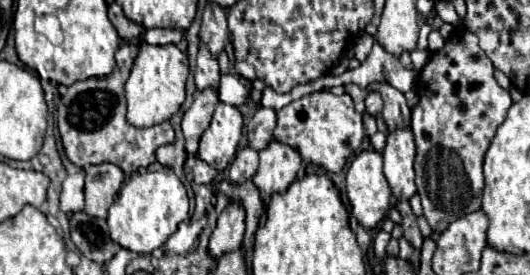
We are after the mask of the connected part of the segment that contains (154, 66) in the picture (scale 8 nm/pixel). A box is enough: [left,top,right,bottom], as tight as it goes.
[125,43,189,127]

